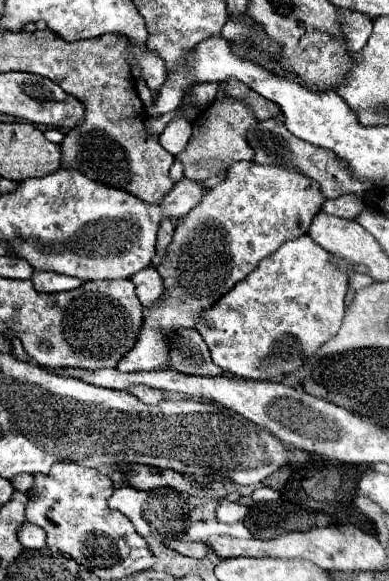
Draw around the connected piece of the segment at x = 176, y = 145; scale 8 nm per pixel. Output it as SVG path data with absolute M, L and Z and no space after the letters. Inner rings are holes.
M179 115L159 135L159 143L171 155L179 155L183 151L183 147L187 145L189 137L191 137L191 123L183 115Z

